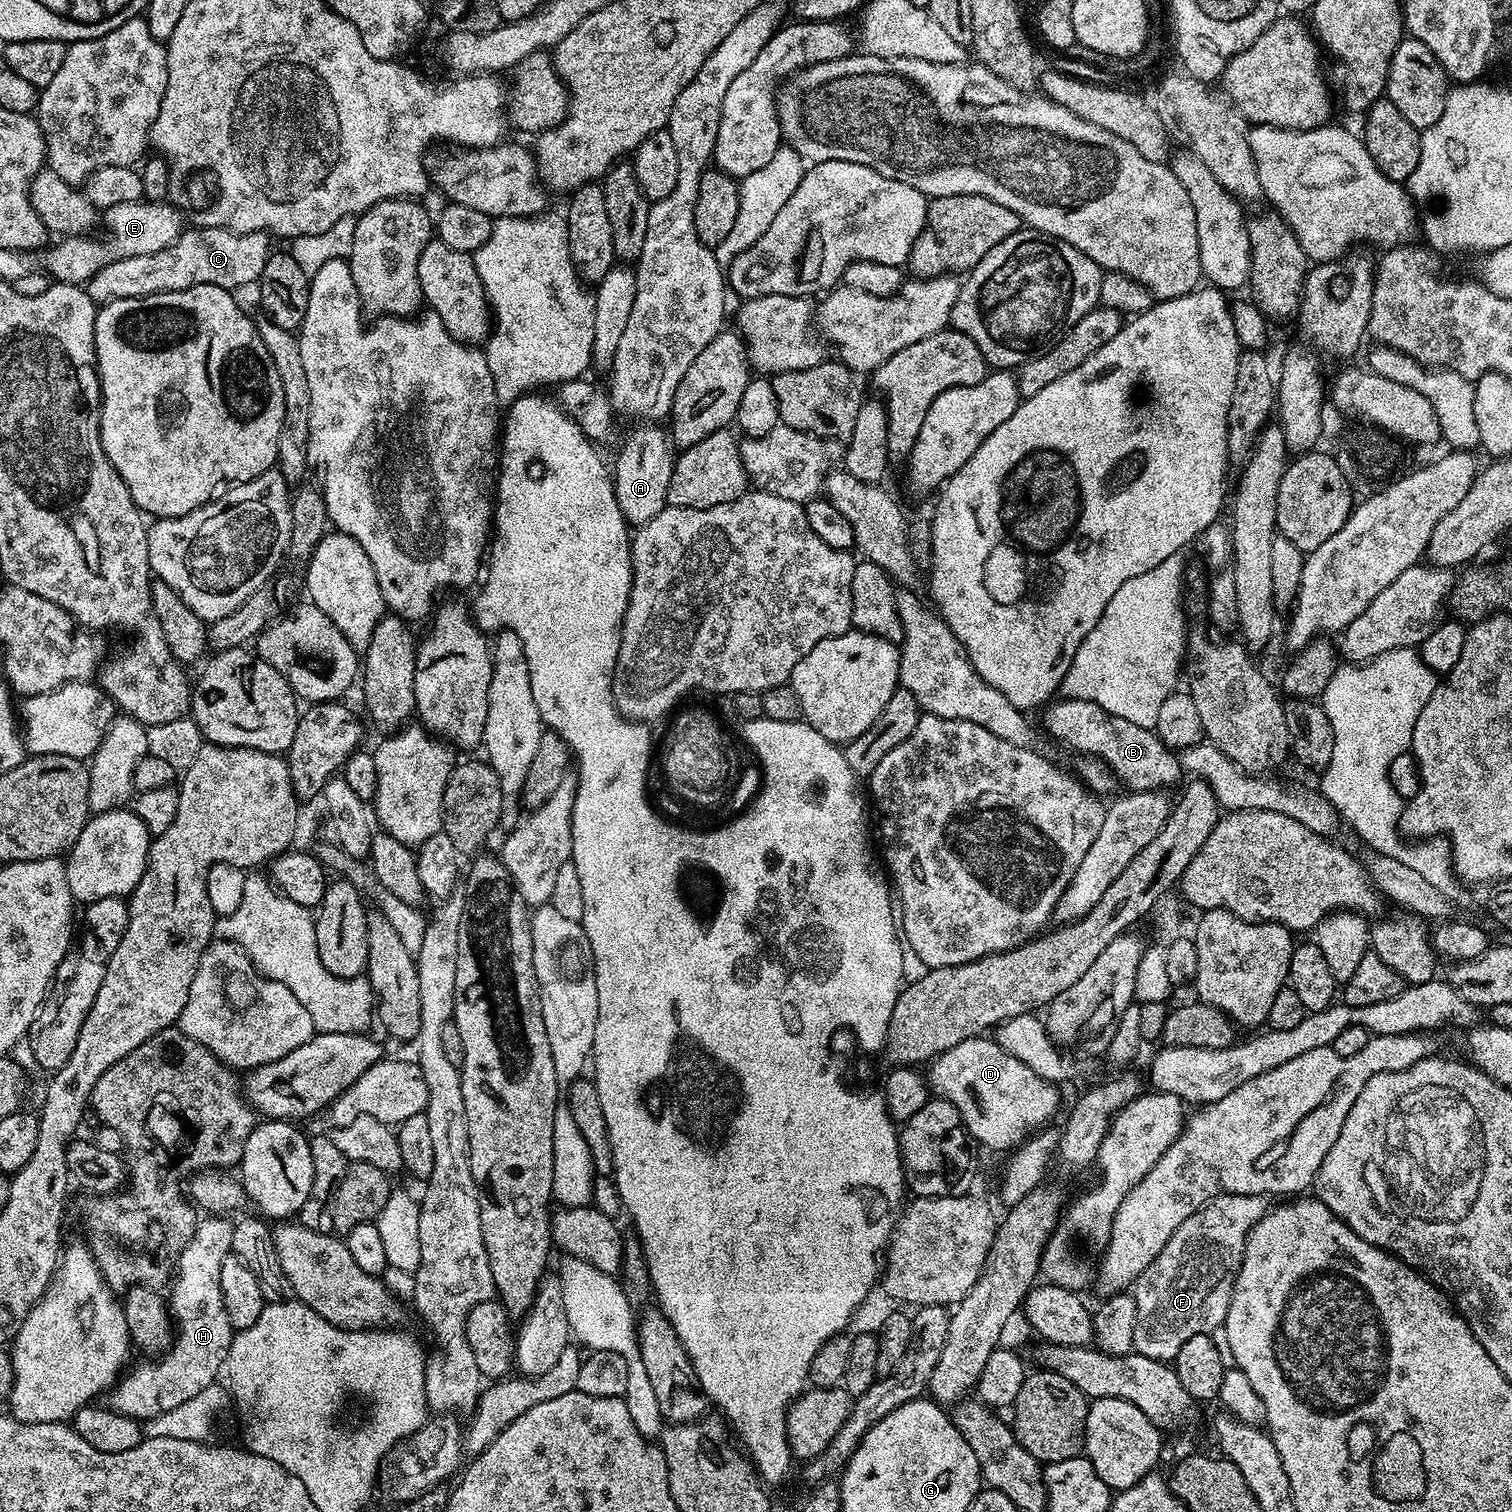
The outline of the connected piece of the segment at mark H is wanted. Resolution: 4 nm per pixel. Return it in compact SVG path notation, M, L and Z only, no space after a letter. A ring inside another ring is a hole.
M213 1215L211 1218L204 1218L199 1221L194 1234L186 1242L181 1250L180 1256L174 1265L174 1275L170 1281L172 1298L170 1297L171 1319L174 1321L174 1339L166 1355L152 1364L148 1372L152 1377L148 1380L148 1388L120 1388L116 1386L111 1389L110 1407L114 1412L121 1412L123 1416L130 1416L133 1420L141 1422L154 1418L164 1411L172 1410L182 1402L189 1401L194 1394L200 1390L217 1383L220 1372L225 1371L228 1363L228 1351L230 1342L234 1335L234 1329L230 1326L230 1318L226 1318L226 1306L222 1306L222 1282L218 1280L222 1271L222 1258L226 1258L232 1251L232 1239L234 1230L233 1221L223 1215Z

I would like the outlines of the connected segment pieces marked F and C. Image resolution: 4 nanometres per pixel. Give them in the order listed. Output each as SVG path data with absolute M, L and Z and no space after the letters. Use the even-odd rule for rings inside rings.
M1215 1196L1174 1230L1170 1242L1162 1246L1162 1254L1146 1266L1134 1285L1136 1325L1132 1348L1138 1354L1165 1362L1175 1361L1178 1350L1182 1350L1184 1343L1194 1338L1194 1334L1211 1334L1223 1325L1232 1301L1236 1272L1242 1266L1248 1231L1267 1214L1269 1207L1269 1201L1263 1196Z
M192 226L181 232L180 237L170 246L166 246L162 250L154 250L154 254L138 254L134 258L122 258L102 266L102 270L98 270L92 275L92 279L86 285L86 290L90 294L90 298L100 306L109 304L118 298L138 298L159 292L186 290L190 286L202 286L203 284L237 290L236 288L242 287L243 284L255 285L259 281L262 270L274 248L271 242L273 243L267 232L232 232L229 228Z

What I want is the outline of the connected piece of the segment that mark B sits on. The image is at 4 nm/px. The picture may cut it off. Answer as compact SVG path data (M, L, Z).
M1060 698L1049 703L1043 712L1044 724L1050 735L1061 740L1066 747L1073 748L1077 754L1101 760L1116 780L1121 785L1125 784L1128 792L1168 790L1171 784L1181 783L1179 757L1158 739L1151 727L1126 722L1126 718L1118 718L1115 712L1104 712L1102 706L1085 700Z

